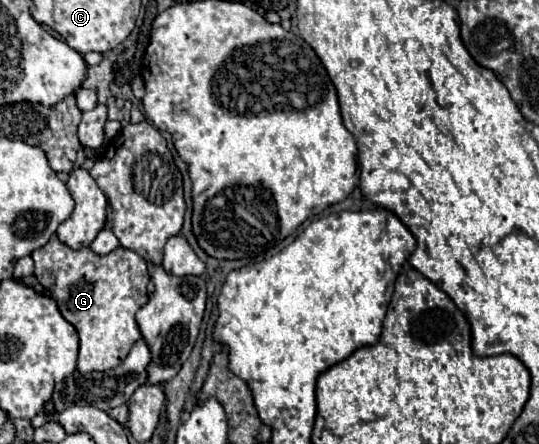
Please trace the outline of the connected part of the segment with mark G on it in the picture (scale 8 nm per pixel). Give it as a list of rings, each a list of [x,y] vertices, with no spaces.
[[[53,235],[47,245],[35,249],[31,257],[35,261],[37,281],[51,289],[51,297],[57,301],[61,315],[79,333],[77,369],[81,373],[91,373],[117,367],[127,357],[127,351],[141,339],[135,311],[149,301],[145,259],[125,247],[117,247],[103,257],[95,255],[89,247],[71,251],[57,235]]]

